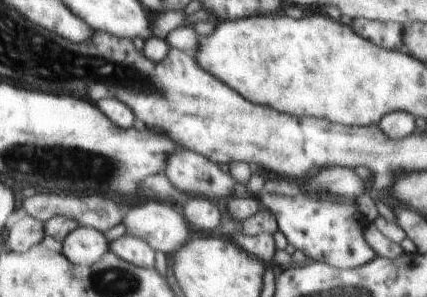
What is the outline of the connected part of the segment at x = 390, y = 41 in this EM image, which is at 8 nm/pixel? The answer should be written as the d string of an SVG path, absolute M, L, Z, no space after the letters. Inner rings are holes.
M354 18L350 24L358 36L366 36L366 40L382 44L382 48L404 48L400 40L402 26L396 22L370 22L364 18Z

